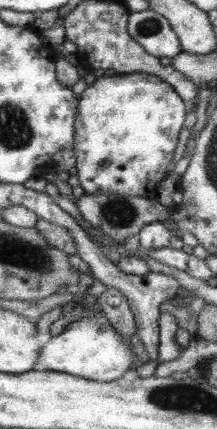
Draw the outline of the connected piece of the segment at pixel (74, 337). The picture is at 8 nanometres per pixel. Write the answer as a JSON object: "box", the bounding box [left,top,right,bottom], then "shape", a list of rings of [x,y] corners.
{"box":[39,310,135,382],"shape":[[[101,310],[86,311],[84,316],[77,321],[67,324],[63,332],[57,336],[48,337],[43,345],[42,358],[39,359],[39,370],[65,372],[71,376],[81,376],[87,380],[99,382],[113,382],[133,368],[135,356],[131,362],[131,348],[125,344],[123,336],[111,324],[109,317]]]}

